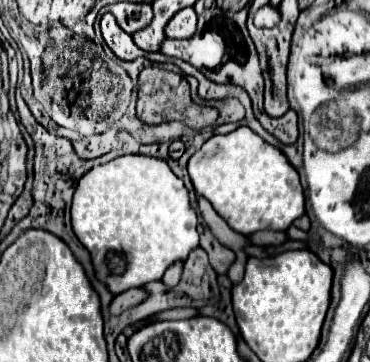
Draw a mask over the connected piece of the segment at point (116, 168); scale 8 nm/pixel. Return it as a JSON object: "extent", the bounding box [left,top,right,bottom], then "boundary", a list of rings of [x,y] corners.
{"extent":[71,156,199,294],"boundary":[[[121,156],[107,164],[91,168],[77,186],[71,206],[71,224],[79,242],[91,254],[95,276],[107,286],[111,294],[121,294],[129,288],[145,286],[161,280],[163,272],[177,260],[185,260],[193,248],[199,246],[197,214],[191,208],[189,192],[181,178],[177,178],[165,160],[151,156]]]}

